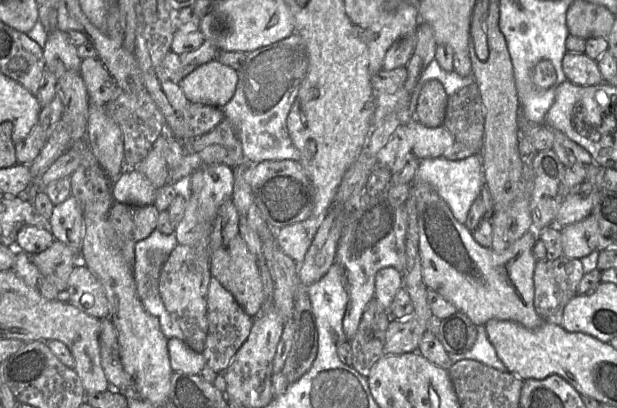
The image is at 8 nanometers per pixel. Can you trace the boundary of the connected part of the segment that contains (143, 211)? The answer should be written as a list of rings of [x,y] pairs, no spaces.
[[[114,202],[108,213],[113,235],[113,246],[132,267],[135,245],[157,227],[159,211],[154,204],[133,206]]]

